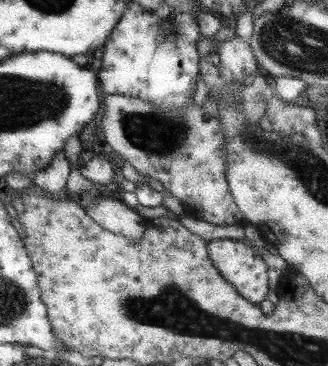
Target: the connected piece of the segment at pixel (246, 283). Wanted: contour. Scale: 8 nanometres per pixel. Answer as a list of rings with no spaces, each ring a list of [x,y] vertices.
[[[212,239],[206,242],[208,258],[218,269],[218,273],[226,279],[227,283],[235,288],[247,302],[259,304],[267,294],[267,266],[255,254],[255,250],[241,244],[241,240]]]

